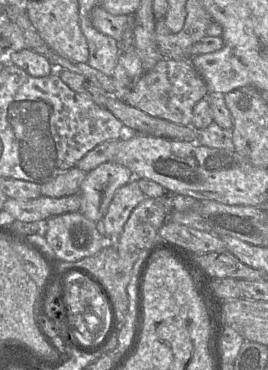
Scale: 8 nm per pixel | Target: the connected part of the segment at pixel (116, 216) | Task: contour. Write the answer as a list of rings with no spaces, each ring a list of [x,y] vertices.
[[[133,178],[115,192],[103,219],[98,222],[112,245],[116,246],[116,241],[131,212],[145,199],[146,196],[141,191],[137,178]]]

